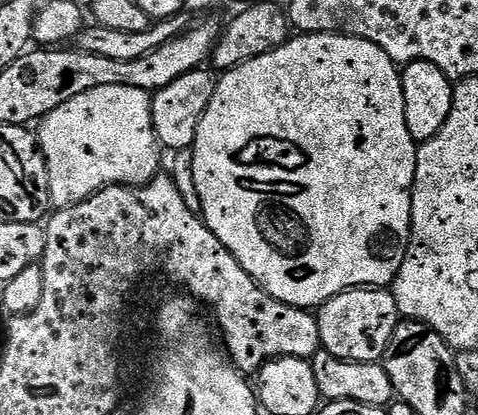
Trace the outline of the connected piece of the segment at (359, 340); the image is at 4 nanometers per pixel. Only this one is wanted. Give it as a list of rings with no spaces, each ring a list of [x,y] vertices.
[[[362,287],[360,289],[348,289],[346,293],[335,295],[330,301],[325,302],[324,305],[320,306],[317,313],[322,350],[335,355],[339,359],[347,359],[348,361],[380,362],[387,351],[387,343],[391,343],[391,335],[395,331],[398,320],[397,304],[388,288]]]

